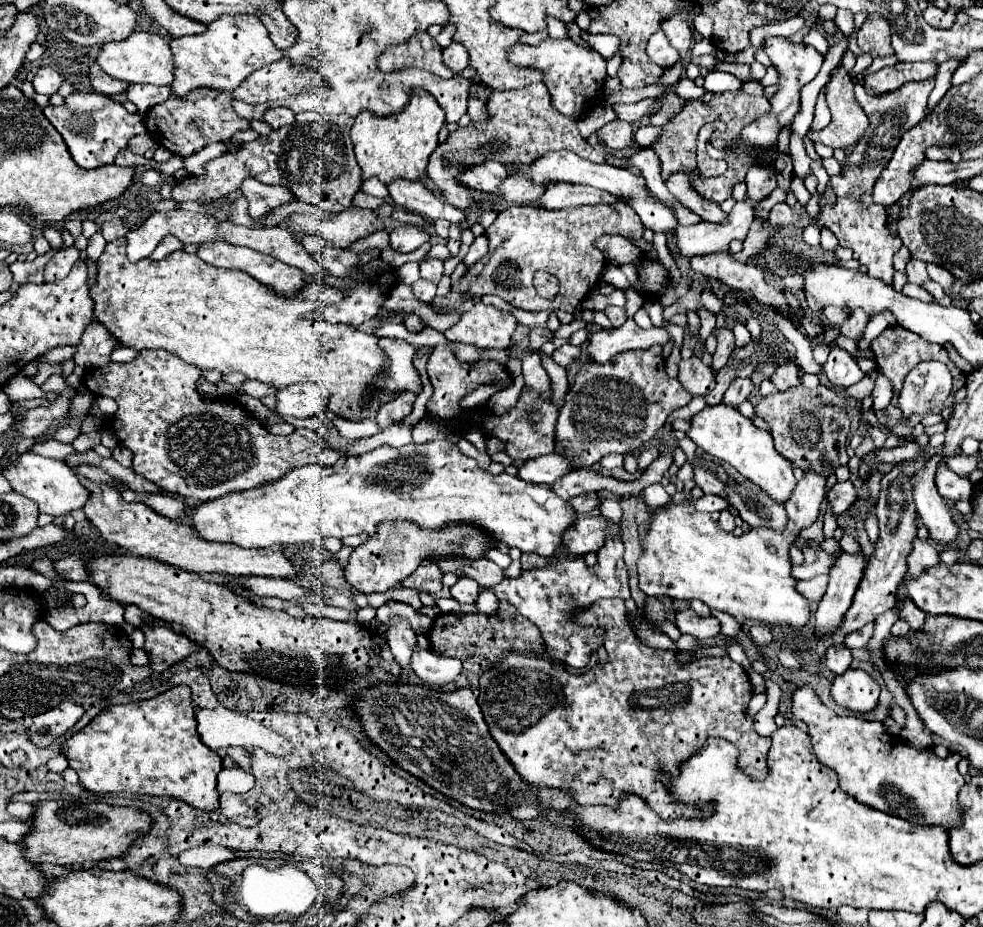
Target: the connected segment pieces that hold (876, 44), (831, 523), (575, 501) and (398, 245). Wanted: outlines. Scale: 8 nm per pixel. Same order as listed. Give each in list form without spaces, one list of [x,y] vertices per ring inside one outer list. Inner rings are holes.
[[[871,13],[857,31],[857,43],[871,57],[893,55],[889,21],[885,17],[879,17],[879,13]]]
[[[827,505],[825,507],[825,513],[823,513],[823,531],[825,531],[825,539],[833,537],[833,531],[837,529],[837,517],[831,513],[831,507]]]
[[[585,493],[585,495],[579,495],[579,497],[573,497],[571,501],[571,507],[575,509],[575,513],[583,515],[583,513],[591,513],[599,507],[599,501],[597,501],[597,493]]]
[[[399,225],[391,231],[391,249],[399,253],[411,253],[425,241],[429,241],[429,233],[423,227]]]

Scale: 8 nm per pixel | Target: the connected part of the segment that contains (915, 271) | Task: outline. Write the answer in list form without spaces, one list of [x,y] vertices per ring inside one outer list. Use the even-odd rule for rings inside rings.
[[[909,259],[909,261],[907,261],[907,267],[905,267],[905,277],[907,277],[907,281],[917,283],[917,285],[921,285],[923,281],[927,281],[929,275],[927,275],[927,271],[925,271],[925,265],[927,265],[925,261]]]

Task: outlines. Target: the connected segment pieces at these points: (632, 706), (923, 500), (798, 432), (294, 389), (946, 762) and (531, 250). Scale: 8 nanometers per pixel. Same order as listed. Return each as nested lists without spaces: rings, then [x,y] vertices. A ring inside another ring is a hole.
[[[621,599],[595,601],[591,609],[585,609],[579,615],[579,625],[599,625],[601,629],[607,629],[607,663],[595,665],[583,675],[573,675],[559,661],[551,661],[549,657],[509,653],[499,659],[499,665],[485,669],[479,679],[477,699],[489,731],[527,783],[563,787],[581,805],[615,807],[621,797],[637,793],[655,813],[659,813],[659,817],[675,819],[707,817],[711,813],[711,805],[691,809],[691,805],[673,803],[667,787],[667,775],[675,775],[677,765],[695,753],[709,737],[725,737],[731,741],[739,749],[739,769],[753,779],[763,779],[767,775],[765,755],[771,747],[771,739],[761,737],[753,727],[753,719],[747,717],[753,685],[739,663],[727,655],[711,655],[683,667],[677,665],[673,651],[653,649],[639,641],[629,629],[625,601]]]
[[[939,455],[931,457],[927,465],[911,477],[913,485],[913,501],[915,509],[921,515],[923,523],[929,529],[929,535],[939,545],[949,545],[957,537],[957,527],[953,523],[951,507],[935,489],[935,465],[939,463]]]
[[[797,385],[783,393],[771,393],[763,397],[755,405],[755,415],[767,421],[767,425],[771,427],[775,449],[795,467],[821,467],[825,457],[825,461],[837,469],[839,465],[849,463],[845,447],[851,431],[851,421],[847,417],[845,403],[847,397],[843,389],[831,389],[827,385],[807,389],[803,385]]]
[[[297,383],[277,391],[277,413],[313,417],[327,407],[327,389],[315,383]]]
[[[809,687],[793,689],[791,713],[809,727],[809,737],[819,763],[833,769],[841,787],[859,803],[903,817],[915,825],[943,825],[947,831],[959,825],[961,815],[957,795],[963,787],[963,775],[957,769],[961,759],[957,753],[941,759],[931,749],[919,751],[909,747],[887,731],[883,737],[883,723],[865,721],[853,715],[839,717],[825,707]]]
[[[627,203],[613,205],[585,205],[575,209],[535,209],[511,205],[499,211],[493,225],[485,229],[489,241],[489,253],[483,261],[477,261],[467,269],[467,273],[451,283],[451,293],[447,297],[433,297],[427,305],[435,313],[455,311],[463,299],[473,299],[475,295],[499,295],[503,301],[511,303],[523,311],[567,311],[573,313],[575,305],[597,285],[597,275],[605,267],[603,253],[593,245],[601,235],[643,235],[643,223],[637,213]],[[545,269],[559,279],[559,293],[553,299],[541,299],[533,287],[533,273]]]

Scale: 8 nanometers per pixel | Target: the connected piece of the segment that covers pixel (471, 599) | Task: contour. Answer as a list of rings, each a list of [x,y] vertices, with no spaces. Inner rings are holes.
[[[461,577],[451,587],[451,597],[459,603],[475,603],[479,597],[479,585],[471,577]]]

